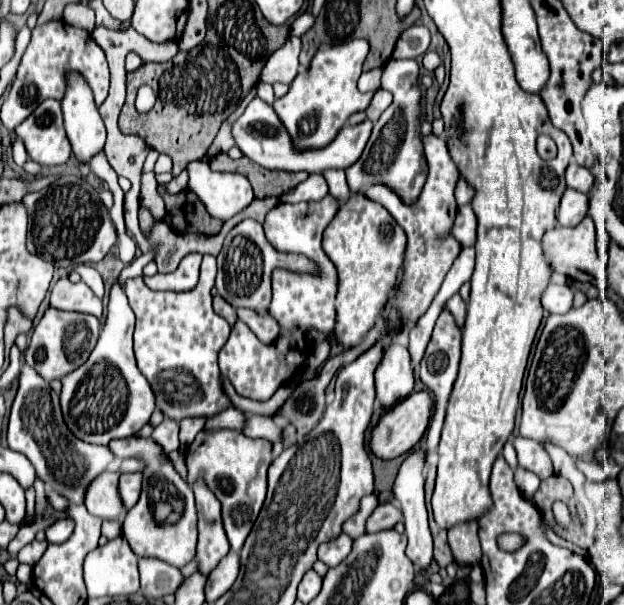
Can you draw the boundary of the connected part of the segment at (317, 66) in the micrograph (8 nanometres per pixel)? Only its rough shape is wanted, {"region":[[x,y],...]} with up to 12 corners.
{"region":[[365,40],[321,48],[273,110],[297,150],[325,148],[375,92]]}

